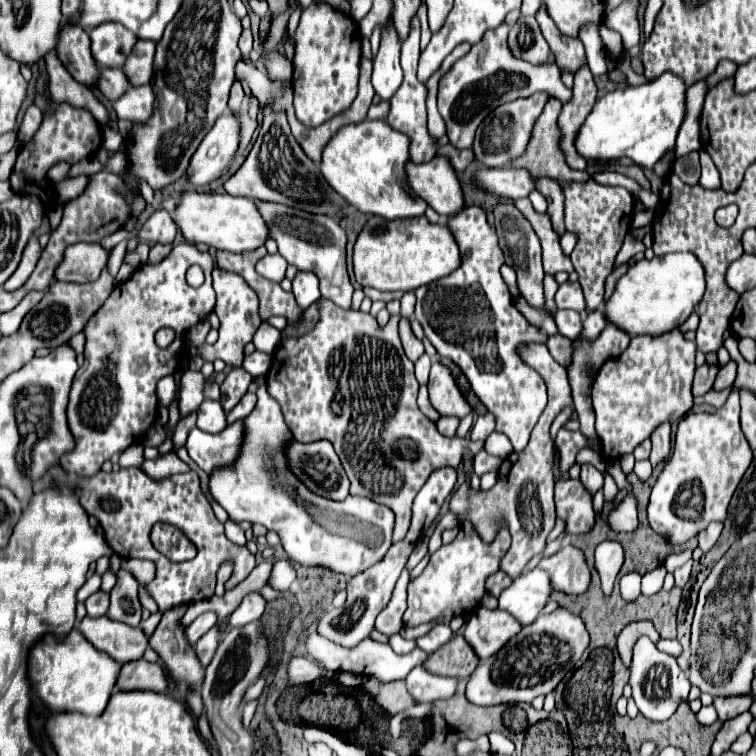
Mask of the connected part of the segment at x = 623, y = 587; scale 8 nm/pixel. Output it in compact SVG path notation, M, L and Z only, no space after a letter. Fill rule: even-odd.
M630 572L630 574L620 578L620 592L622 592L622 598L626 602L632 602L632 600L638 598L638 594L640 594L640 580L642 580L642 576L638 572Z

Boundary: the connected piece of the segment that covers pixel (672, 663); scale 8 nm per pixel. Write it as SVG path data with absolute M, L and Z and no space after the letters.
M640 636L638 642L632 648L632 664L630 664L630 686L632 686L632 698L638 706L638 710L656 722L668 720L680 702L688 698L690 682L686 674L680 670L676 660L670 654L664 654L656 650L654 642L648 636Z

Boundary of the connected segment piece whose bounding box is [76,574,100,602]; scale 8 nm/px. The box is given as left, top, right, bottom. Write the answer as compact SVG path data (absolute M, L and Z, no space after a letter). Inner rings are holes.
M98 574L90 576L90 578L82 584L82 588L80 588L78 594L76 594L78 602L84 602L84 600L86 600L90 594L94 594L96 590L100 590L100 576L98 576Z

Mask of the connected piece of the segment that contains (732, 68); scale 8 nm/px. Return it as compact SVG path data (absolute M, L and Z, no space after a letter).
M720 62L720 66L714 70L714 74L710 74L708 76L708 88L714 88L718 82L722 82L722 80L726 80L726 78L730 78L734 72L736 72L736 64L734 62Z

